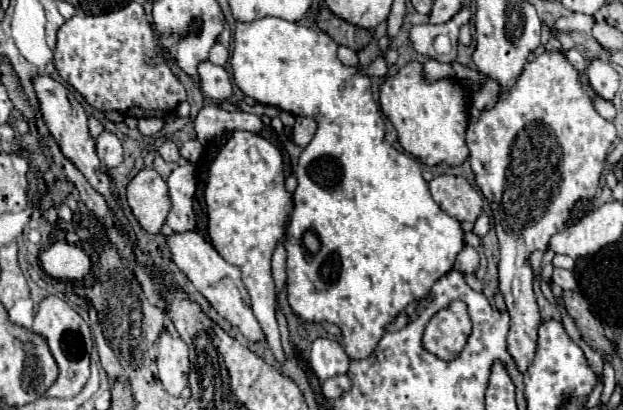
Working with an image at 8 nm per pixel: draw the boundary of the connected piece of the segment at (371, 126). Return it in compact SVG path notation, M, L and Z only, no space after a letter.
M262 17L258 21L250 21L250 23L236 23L236 31L234 31L234 53L232 53L232 75L236 85L242 89L244 95L256 99L262 105L272 105L278 107L282 111L290 112L296 117L314 117L318 123L318 131L314 135L314 139L304 147L300 159L298 159L298 169L296 169L296 179L298 179L298 187L294 193L294 211L290 217L290 225L288 225L288 235L286 235L286 251L288 251L288 259L286 259L286 273L288 273L288 303L292 307L292 311L302 317L304 321L328 321L340 327L342 331L342 341L344 341L344 349L352 359L366 359L374 347L378 345L378 341L382 339L382 335L386 333L386 327L398 317L398 313L402 309L406 309L410 303L422 299L430 287L444 277L454 261L456 255L462 251L464 247L464 233L460 229L460 223L456 219L452 219L450 215L446 215L438 203L432 199L430 191L428 191L428 183L422 177L422 169L418 165L418 161L398 149L394 149L390 143L384 141L384 121L378 113L378 105L372 99L372 89L370 89L370 77L368 75L358 75L354 67L346 67L340 63L340 59L336 57L336 49L338 45L322 31L318 29L310 29L304 27L300 23L290 23L286 19L280 17Z

